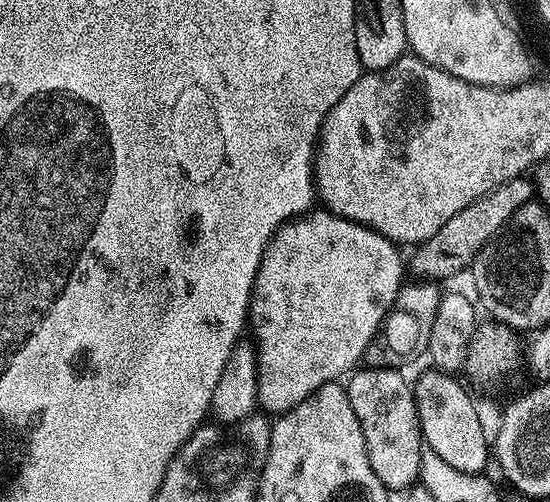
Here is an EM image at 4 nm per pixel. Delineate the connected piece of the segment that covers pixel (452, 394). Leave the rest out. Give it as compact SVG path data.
M429 367L412 386L417 402L417 417L421 421L421 435L426 446L443 461L461 472L484 474L485 464L491 461L491 441L485 438L485 425L473 397L456 381L452 372Z

